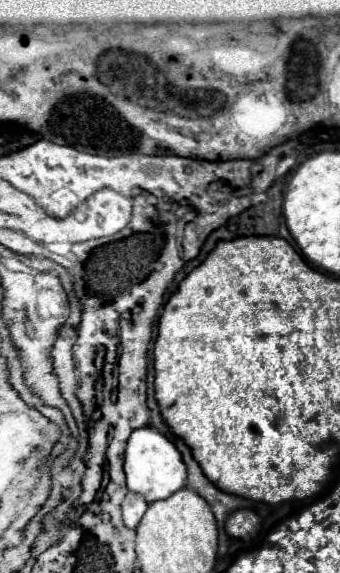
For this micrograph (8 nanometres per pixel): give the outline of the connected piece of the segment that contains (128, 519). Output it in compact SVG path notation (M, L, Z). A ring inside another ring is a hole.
M128 493L126 499L122 501L122 519L124 519L124 525L128 529L136 529L136 525L142 519L142 515L146 513L146 509L148 509L148 503L144 503L144 499L140 499L140 495Z

